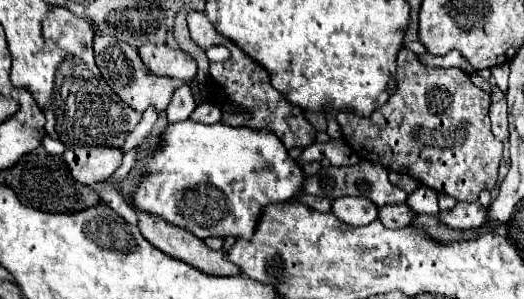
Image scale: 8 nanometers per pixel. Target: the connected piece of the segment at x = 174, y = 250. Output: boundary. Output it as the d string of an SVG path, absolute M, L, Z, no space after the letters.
M137 210L137 216L139 216L139 224L137 224L139 232L141 232L155 248L163 250L165 254L169 254L169 256L173 256L173 258L177 258L177 260L183 260L183 262L187 262L187 264L199 268L201 272L207 272L207 274L213 274L213 276L233 276L233 274L241 274L241 270L239 270L235 264L231 264L231 262L223 256L223 252L215 252L215 250L207 248L201 238L193 236L193 234L187 232L185 228L177 228L177 226L165 222L163 218L151 216L151 214L145 212L145 210Z

